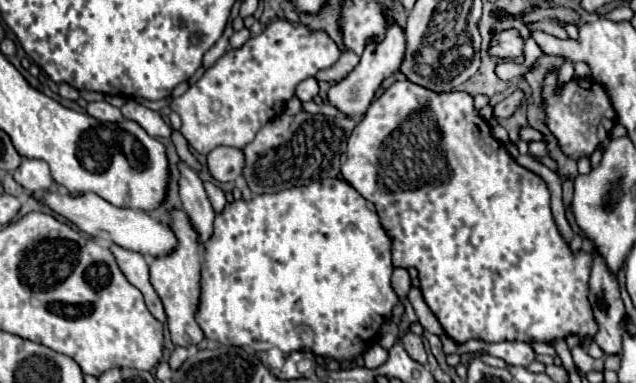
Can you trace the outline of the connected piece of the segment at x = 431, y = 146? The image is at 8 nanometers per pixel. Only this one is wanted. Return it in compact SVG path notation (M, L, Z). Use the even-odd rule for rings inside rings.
M409 80L395 82L389 86L373 104L369 106L369 112L365 120L357 124L357 128L351 132L347 142L347 160L341 166L341 176L353 184L353 188L365 196L369 202L373 202L377 214L381 216L387 232L393 236L393 264L395 266L415 266L419 270L421 280L421 292L431 308L431 312L437 316L439 324L443 326L445 334L455 342L463 344L471 338L483 340L487 344L491 342L503 342L503 340L523 340L523 342L553 342L567 336L579 336L581 346L589 346L599 330L597 320L593 316L593 308L589 304L589 276L591 276L591 264L593 264L593 252L583 246L577 254L571 252L569 242L563 240L563 236L557 230L557 224L551 214L549 204L549 188L545 180L531 170L519 166L507 152L505 144L495 140L491 136L489 122L479 114L475 108L473 96L467 92L443 92L437 94L433 90L421 88Z

